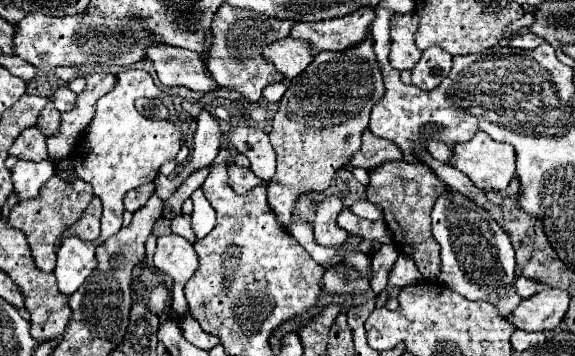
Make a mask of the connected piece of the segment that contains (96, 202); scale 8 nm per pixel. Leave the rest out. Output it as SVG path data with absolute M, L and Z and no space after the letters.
M94 196L83 216L61 236L61 242L69 236L77 236L81 240L95 240L99 236L99 218L101 218L101 200Z

